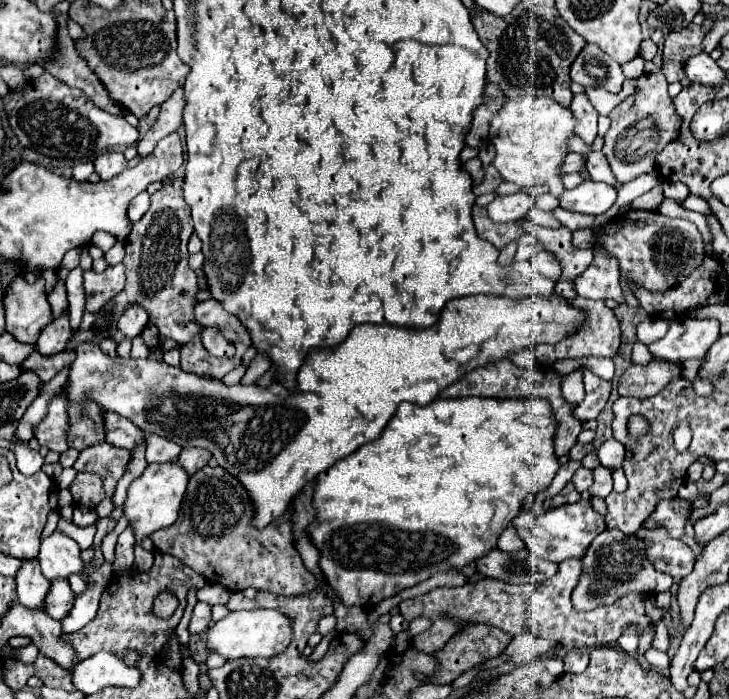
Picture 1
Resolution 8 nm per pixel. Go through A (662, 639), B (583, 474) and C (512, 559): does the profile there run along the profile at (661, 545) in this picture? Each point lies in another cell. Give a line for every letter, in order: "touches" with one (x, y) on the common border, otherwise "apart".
A: apart
B: apart
C: apart

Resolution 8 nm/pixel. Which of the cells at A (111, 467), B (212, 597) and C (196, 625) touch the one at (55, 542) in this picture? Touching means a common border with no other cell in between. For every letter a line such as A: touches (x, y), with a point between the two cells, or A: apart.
A: apart
B: apart
C: apart

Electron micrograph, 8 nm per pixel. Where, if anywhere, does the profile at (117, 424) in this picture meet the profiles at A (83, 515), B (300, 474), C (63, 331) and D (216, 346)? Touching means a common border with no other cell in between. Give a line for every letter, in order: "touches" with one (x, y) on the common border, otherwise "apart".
A: apart
B: touches (126, 418)
C: apart
D: apart

